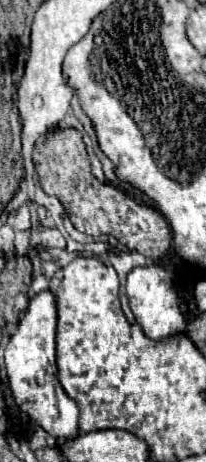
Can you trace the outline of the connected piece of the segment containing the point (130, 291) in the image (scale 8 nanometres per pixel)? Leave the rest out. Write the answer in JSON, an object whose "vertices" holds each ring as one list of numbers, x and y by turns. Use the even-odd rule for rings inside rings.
{"vertices":[[137,266,127,276,127,298,135,314,135,320,141,324,145,336,153,340,163,340,167,336,179,334,186,329,187,322,177,304,177,290,173,284,173,272,163,266]]}

